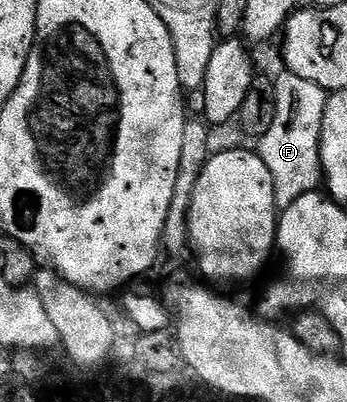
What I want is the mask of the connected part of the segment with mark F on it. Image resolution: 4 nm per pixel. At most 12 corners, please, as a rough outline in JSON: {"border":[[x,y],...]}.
{"border":[[301,76],[274,79],[277,112],[257,153],[275,205],[320,189],[329,94]]}

